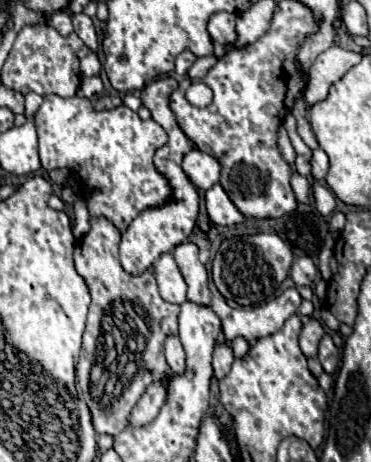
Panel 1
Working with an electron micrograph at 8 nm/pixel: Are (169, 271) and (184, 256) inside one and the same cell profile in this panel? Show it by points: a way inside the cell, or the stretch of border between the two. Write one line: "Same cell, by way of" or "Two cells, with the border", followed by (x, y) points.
Two cells, with the border (172, 253), (188, 286), (187, 300)

